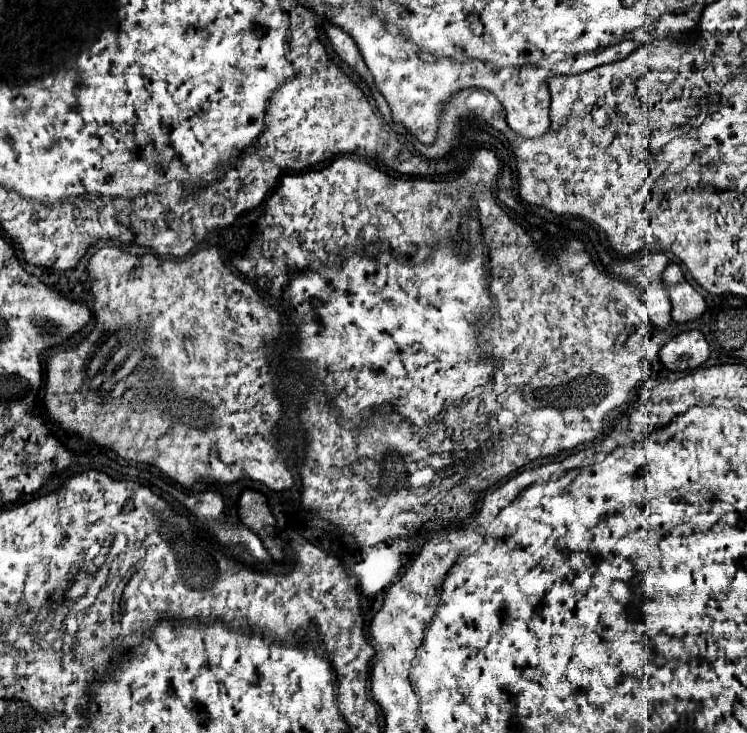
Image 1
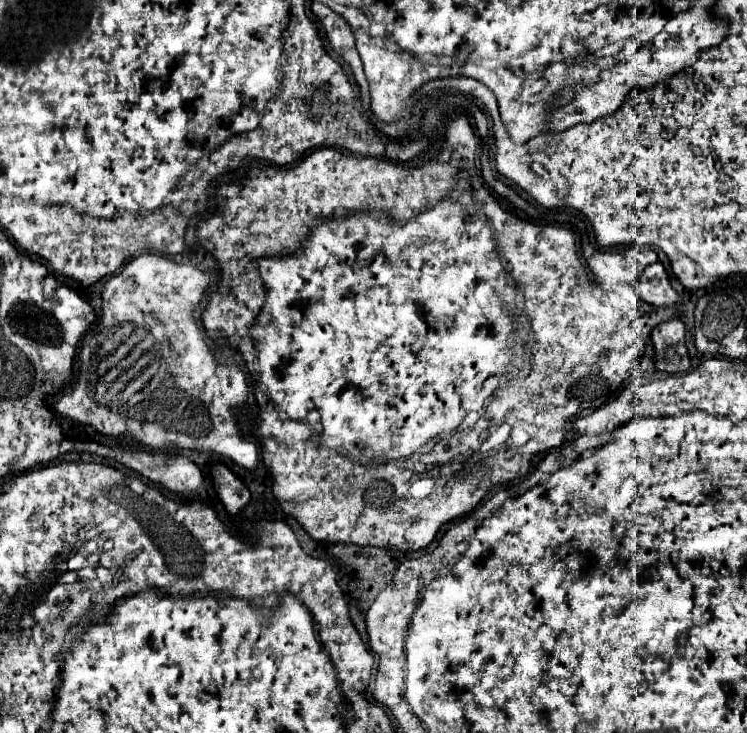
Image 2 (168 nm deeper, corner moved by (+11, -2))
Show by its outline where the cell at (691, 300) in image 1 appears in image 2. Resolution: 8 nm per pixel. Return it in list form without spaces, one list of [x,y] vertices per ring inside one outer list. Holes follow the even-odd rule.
[[[659,261],[643,271],[637,291],[643,301],[655,307],[671,307],[681,301],[681,295],[671,287],[669,275]]]

